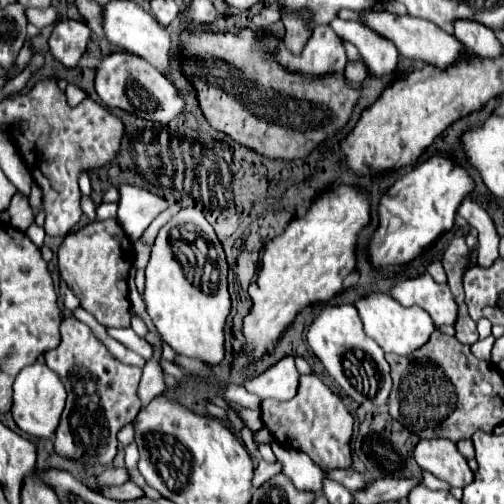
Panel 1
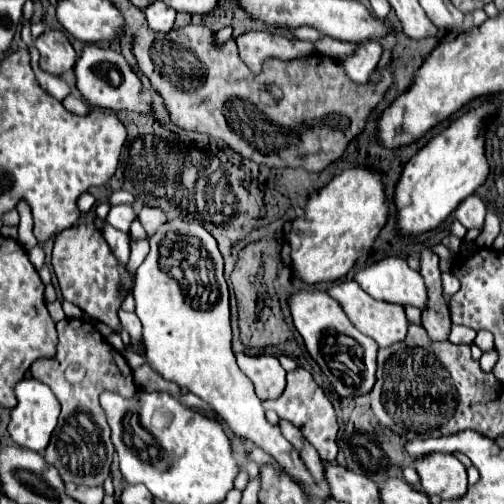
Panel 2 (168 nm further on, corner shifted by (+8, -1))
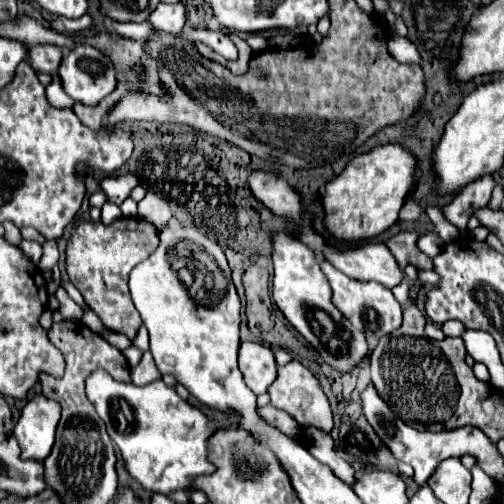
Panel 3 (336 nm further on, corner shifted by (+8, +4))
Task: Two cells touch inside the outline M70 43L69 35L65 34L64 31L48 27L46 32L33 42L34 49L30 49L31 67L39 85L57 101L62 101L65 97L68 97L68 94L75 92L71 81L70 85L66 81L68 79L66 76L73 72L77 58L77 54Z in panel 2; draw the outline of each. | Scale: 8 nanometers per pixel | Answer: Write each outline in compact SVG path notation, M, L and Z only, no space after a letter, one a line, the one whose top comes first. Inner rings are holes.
M48 27L46 32L33 42L39 54L38 66L44 73L54 76L72 74L77 54L64 31Z
M30 49L30 52L32 56L31 67L42 89L45 89L57 101L62 101L65 97L68 97L68 94L75 92L71 81L70 85L66 81L68 77L49 75L41 71L40 66L38 66L39 54L37 54L37 50Z

